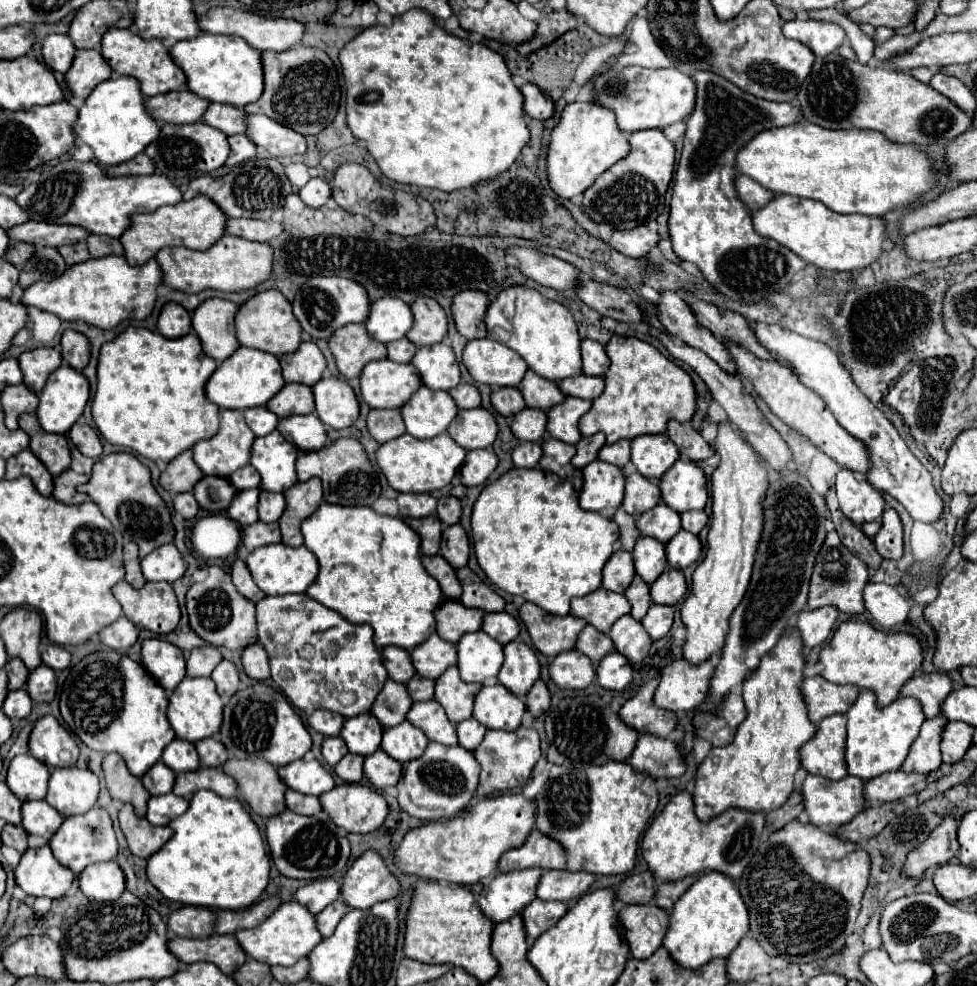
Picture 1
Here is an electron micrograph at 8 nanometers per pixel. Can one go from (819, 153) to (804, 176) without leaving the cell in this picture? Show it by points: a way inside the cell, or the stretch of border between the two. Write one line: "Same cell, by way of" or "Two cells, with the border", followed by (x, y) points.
Same cell, by way of (814, 164)

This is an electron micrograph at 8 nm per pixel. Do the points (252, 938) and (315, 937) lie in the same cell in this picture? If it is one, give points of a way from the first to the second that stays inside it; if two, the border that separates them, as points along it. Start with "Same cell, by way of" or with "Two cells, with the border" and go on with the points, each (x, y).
Same cell, by way of (248, 942), (261, 946)

